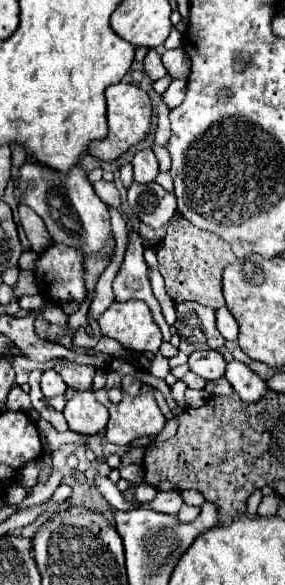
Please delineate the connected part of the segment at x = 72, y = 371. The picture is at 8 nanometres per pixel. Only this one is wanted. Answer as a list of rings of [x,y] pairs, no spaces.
[[[55,359],[53,369],[57,369],[57,373],[63,377],[63,381],[69,387],[73,387],[77,391],[91,389],[95,367],[81,365],[81,363],[75,363],[75,361],[69,361],[69,359]]]

